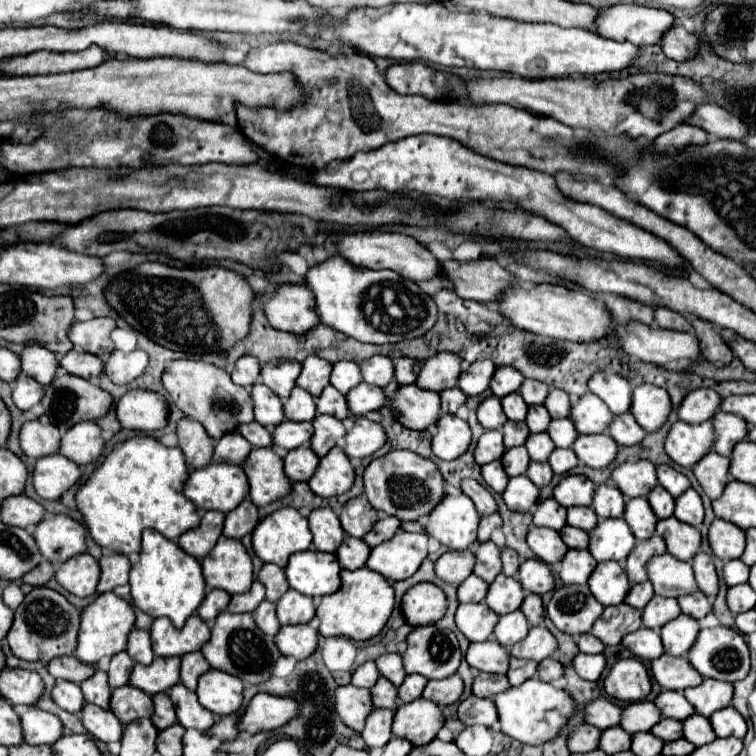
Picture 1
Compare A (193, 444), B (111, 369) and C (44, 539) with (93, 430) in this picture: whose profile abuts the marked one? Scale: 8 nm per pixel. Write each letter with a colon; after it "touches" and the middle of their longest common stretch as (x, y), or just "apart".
A: apart
B: apart
C: apart

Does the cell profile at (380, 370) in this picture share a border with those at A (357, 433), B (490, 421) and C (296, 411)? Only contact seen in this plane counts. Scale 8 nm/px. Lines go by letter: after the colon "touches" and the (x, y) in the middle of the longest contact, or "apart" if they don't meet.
A: apart
B: apart
C: apart

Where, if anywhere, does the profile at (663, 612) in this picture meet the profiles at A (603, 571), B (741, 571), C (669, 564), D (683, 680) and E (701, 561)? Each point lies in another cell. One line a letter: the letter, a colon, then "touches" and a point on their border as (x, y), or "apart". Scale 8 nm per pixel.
A: apart
B: apart
C: touches (666, 596)
D: apart
E: apart

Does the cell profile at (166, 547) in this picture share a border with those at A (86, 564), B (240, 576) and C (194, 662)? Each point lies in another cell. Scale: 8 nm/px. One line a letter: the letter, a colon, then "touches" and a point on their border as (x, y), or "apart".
A: apart
B: touches (203, 576)
C: apart

